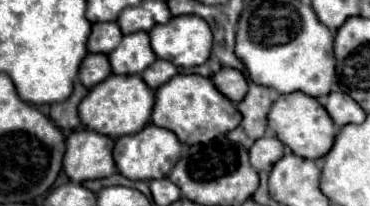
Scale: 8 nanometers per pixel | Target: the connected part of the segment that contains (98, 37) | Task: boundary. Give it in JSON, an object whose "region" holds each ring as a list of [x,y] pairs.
{"region":[[[99,22],[99,24],[93,24],[87,48],[89,52],[109,54],[119,46],[121,38],[123,38],[123,32],[117,22]]]}

